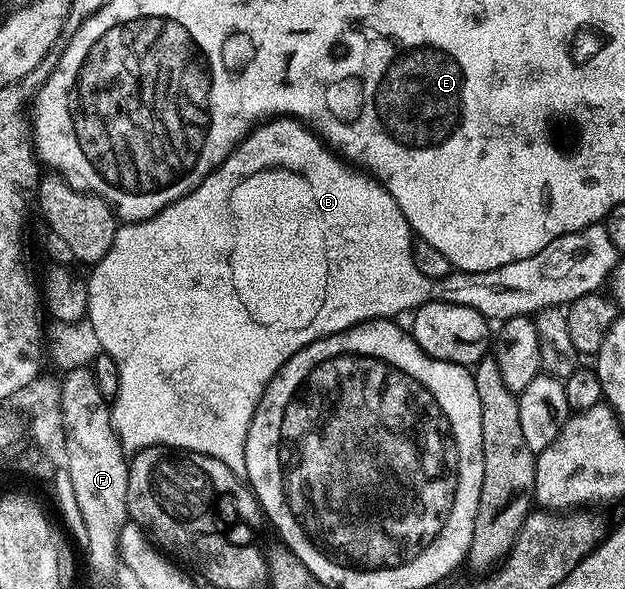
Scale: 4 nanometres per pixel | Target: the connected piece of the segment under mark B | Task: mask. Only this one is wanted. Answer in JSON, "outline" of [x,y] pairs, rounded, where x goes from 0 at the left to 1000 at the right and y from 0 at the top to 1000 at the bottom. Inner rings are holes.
{"outline":[[[454,197],[416,209],[304,329],[294,329],[232,377],[189,382],[178,421],[139,465],[139,542],[158,570],[163,596],[174,601],[190,625],[190,666],[179,677],[178,701],[181,725],[187,728],[195,752],[208,759],[213,756],[213,761],[256,754],[310,764],[363,788],[379,812],[390,813],[395,801],[395,733],[402,727],[408,693],[426,652],[440,640],[446,625],[453,625],[453,618],[459,618],[459,611],[466,611],[466,604],[472,604],[472,598],[504,577],[549,564],[576,547],[642,537],[635,533],[646,526],[659,530],[678,516],[674,499],[686,499],[686,484],[677,482],[677,472],[661,472],[666,453],[659,438],[662,413],[664,399],[654,389],[654,375],[626,326],[619,326],[619,319],[602,302],[541,267],[490,209]]]}

